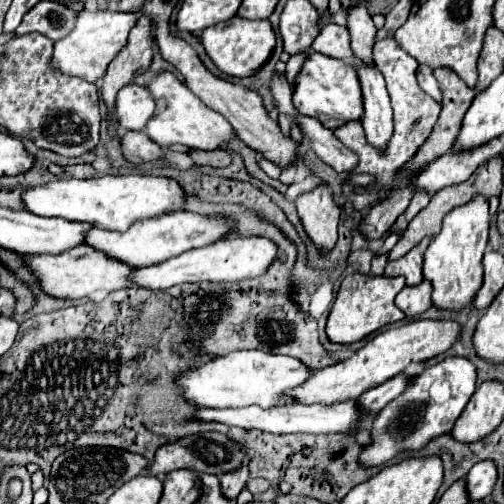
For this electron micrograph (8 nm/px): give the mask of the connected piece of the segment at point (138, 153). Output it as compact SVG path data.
M127 131L121 139L121 151L133 165L161 157L161 149L143 131Z

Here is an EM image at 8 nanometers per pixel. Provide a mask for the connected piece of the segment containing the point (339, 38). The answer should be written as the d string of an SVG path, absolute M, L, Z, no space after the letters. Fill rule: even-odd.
M329 23L321 29L321 33L315 37L313 51L323 53L327 57L335 57L335 59L349 59L353 55L351 47L349 47L349 33L345 27Z

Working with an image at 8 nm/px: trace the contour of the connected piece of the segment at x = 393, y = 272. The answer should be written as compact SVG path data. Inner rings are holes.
M423 237L419 245L415 245L405 257L397 261L387 261L385 275L387 277L397 277L403 275L407 279L407 285L417 285L423 281L423 253L429 245L431 237Z

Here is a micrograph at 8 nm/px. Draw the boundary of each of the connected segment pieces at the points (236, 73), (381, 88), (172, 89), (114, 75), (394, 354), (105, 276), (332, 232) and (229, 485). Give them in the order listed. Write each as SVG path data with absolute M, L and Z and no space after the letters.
M233 17L227 23L205 29L199 39L201 39L201 45L205 47L207 57L217 65L217 69L231 77L251 77L269 59L275 47L275 33L267 19L247 21L241 17Z
M353 57L353 67L357 71L361 91L363 91L363 129L377 149L385 149L391 133L393 133L393 111L389 103L389 93L385 87L385 79L377 65L369 65L357 57Z
M159 71L157 75L153 75L153 79L145 85L149 89L149 93L155 99L155 113L151 115L151 119L145 125L145 133L159 145L159 147L169 147L175 143L181 143L189 149L203 149L203 151L211 151L221 147L223 143L227 143L233 135L233 127L229 125L229 121L213 111L211 107L207 107L185 83L181 83L171 71Z
M147 15L139 17L137 25L129 33L125 49L121 49L115 55L115 59L109 63L107 73L103 77L103 89L101 89L101 95L109 105L109 109L113 109L117 91L123 85L131 83L131 77L135 73L141 73L149 67L153 59L151 31L153 31L153 21Z
M417 319L409 321L391 329L385 329L375 339L371 339L365 347L361 347L353 357L339 361L335 365L317 369L305 385L299 385L293 389L293 397L297 397L297 403L311 405L311 403L333 403L333 401L345 401L351 397L359 397L363 391L371 389L373 385L381 385L381 381L387 381L389 377L395 377L397 373L405 371L409 363L431 359L435 355L445 353L461 335L461 325L451 319Z
M79 245L77 249L71 249L69 253L61 253L61 255L29 255L27 263L39 277L45 293L53 297L67 297L67 299L81 299L99 289L107 293L117 289L127 289L131 287L129 285L131 273L137 271L137 267L125 265L123 261L113 259L107 253L101 253L89 245Z
M325 183L307 193L301 193L295 199L295 205L313 243L321 249L331 249L337 241L337 225L341 215L339 205L333 201L331 187Z
M247 463L239 465L235 471L227 471L227 473L223 473L219 479L221 479L221 491L225 493L225 497L235 499L235 497L239 495L239 491L245 487L247 479L249 479Z

